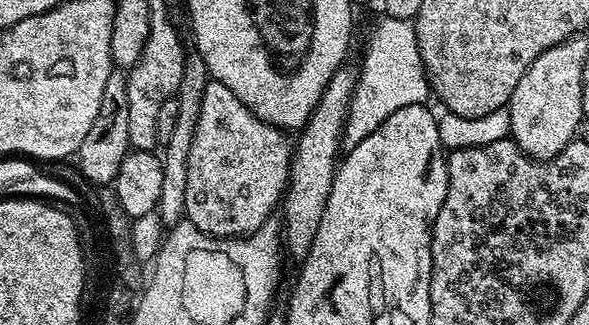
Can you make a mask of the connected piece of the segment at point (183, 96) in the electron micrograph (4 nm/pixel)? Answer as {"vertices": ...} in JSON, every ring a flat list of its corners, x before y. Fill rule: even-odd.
{"vertices":[[196,51,190,52,187,56,185,73,181,79,179,92,176,95,178,101,177,125,173,127,173,133,164,144,165,153,161,159,163,165,161,197,157,208,166,226,174,226,180,222,186,211,185,188,188,184,188,157,189,148,192,145,193,133,196,131,197,119,201,113,201,100,204,96,205,85,210,82,210,76,207,73,207,66,204,59]]}

